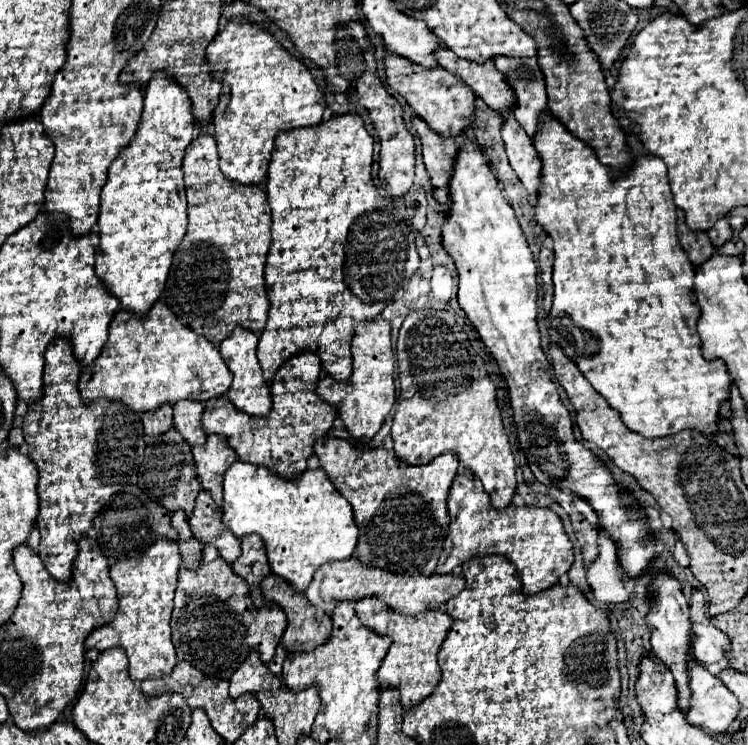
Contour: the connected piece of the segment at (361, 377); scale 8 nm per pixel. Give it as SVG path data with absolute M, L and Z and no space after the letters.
M381 318L369 324L359 324L351 342L351 354L353 354L353 372L349 380L351 392L347 390L347 396L341 402L333 402L333 406L337 408L339 418L343 420L347 432L351 434L351 440L369 442L381 430L395 402L395 382L393 382L395 360L391 350L391 326Z

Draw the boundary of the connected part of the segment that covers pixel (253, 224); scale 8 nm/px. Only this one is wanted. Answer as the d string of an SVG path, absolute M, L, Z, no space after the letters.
M207 132L199 134L199 138L187 146L183 174L189 202L189 228L173 256L173 266L163 298L183 324L187 322L193 332L205 336L215 348L219 348L219 344L235 328L247 328L251 332L261 332L265 328L269 300L265 292L263 266L271 246L271 208L267 194L259 186L233 184L221 174L217 144L215 138Z

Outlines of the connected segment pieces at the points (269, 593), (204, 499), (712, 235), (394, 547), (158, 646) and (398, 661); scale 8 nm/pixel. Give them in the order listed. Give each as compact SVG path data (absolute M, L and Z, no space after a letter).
M275 574L267 576L261 582L261 596L265 602L275 602L287 614L287 628L285 628L285 634L281 640L281 644L285 646L287 652L311 652L329 640L331 628L333 628L331 618L325 612L321 612L319 608L311 606L305 596L291 590L283 578L279 580L279 576L275 576Z
M201 490L197 496L197 506L189 518L189 526L193 536L205 546L213 544L227 564L233 564L239 556L239 540L221 524L221 510L209 496L209 492Z
M719 218L719 220L715 222L715 226L707 230L707 236L709 236L709 240L713 242L713 246L725 244L725 242L731 238L731 226L729 226L727 218Z
M323 436L313 448L319 458L319 466L335 484L337 492L353 506L355 524L359 528L359 542L353 556L369 568L381 568L395 574L433 574L451 522L447 512L447 494L459 468L457 458L451 452L445 452L425 466L409 466L397 460L391 450L371 450L335 436Z
M157 538L145 554L117 560L117 564L111 568L111 580L117 586L119 612L113 622L93 630L85 640L87 650L97 648L99 652L105 652L109 648L123 648L129 658L129 676L137 684L143 680L169 676L177 664L169 622L179 566L181 558L177 544L161 538Z
M377 598L357 600L355 612L367 628L377 632L379 636L389 636L393 640L381 668L375 674L381 690L397 690L401 694L403 710L409 710L421 704L421 700L425 700L435 690L441 678L441 668L437 664L437 652L451 628L449 614L441 608L441 610L421 612L415 616L401 616L385 608L385 604L379 602Z

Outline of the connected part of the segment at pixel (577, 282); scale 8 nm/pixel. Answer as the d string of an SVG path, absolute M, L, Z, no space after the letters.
M543 112L541 114L541 124L537 128L537 136L533 136L533 146L541 158L541 184L539 184L539 194L537 194L537 204L535 204L535 220L537 224L553 238L555 246L555 264L553 264L553 284L555 284L555 296L553 296L553 308L549 312L549 324L551 328L559 334L559 346L563 352L579 366L583 376L591 382L591 386L609 402L611 408L615 408L621 414L621 420L625 426L633 432L641 432L647 438L659 438L659 436L669 436L681 430L699 430L707 438L717 430L717 412L719 404L729 398L729 384L731 376L725 368L725 362L721 360L707 360L703 358L701 352L701 340L697 336L695 324L699 310L693 304L693 264L689 264L689 258L685 256L685 250L679 244L677 238L677 228L675 228L675 204L671 196L671 188L667 182L667 168L665 162L659 156L653 156L651 152L633 156L633 162L623 174L617 174L611 166L605 166L599 162L597 154L589 144L583 140L577 140L563 124Z

